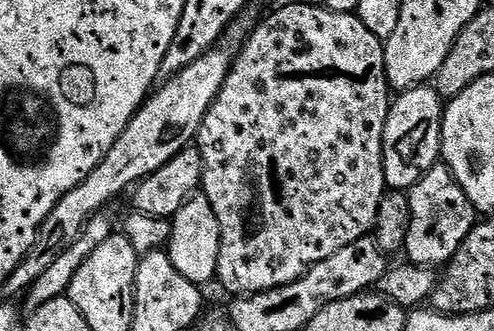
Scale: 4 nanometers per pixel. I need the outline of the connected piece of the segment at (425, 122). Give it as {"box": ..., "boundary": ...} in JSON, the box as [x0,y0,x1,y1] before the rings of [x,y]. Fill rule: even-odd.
{"box":[383,85,445,192],"boundary":[[[420,85],[394,96],[383,134],[383,168],[390,190],[410,192],[419,178],[440,162],[444,106],[445,101],[431,85]]]}

